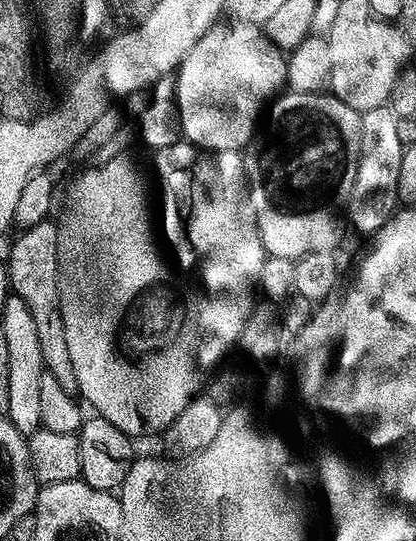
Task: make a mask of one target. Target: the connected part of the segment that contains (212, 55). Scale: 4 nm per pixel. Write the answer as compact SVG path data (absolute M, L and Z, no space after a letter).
M218 20L210 30L203 32L195 48L191 48L185 59L181 61L175 74L175 79L177 78L175 101L177 115L181 117L181 133L184 141L210 152L218 150L241 152L257 130L257 117L260 114L262 117L263 111L270 105L271 100L276 99L279 91L286 85L287 58L281 47L269 38L268 33L258 23L240 20L225 21Z

